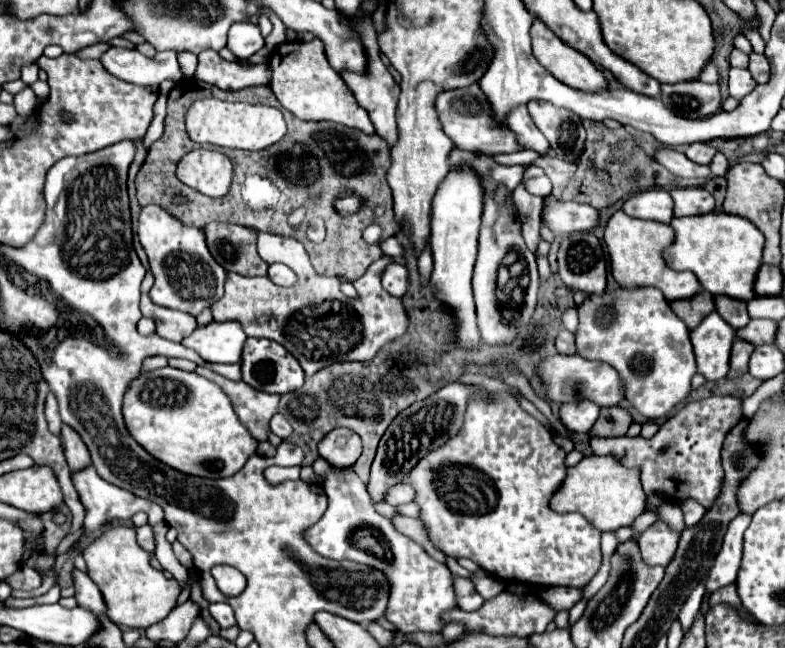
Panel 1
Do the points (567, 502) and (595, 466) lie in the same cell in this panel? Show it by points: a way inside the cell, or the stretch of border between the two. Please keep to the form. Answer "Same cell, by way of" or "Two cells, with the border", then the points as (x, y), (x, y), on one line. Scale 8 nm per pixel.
Same cell, by way of (576, 486)

